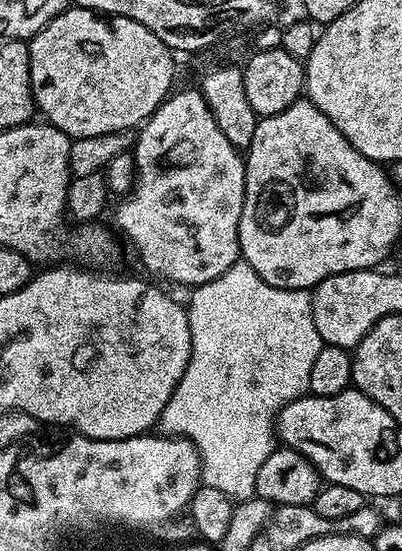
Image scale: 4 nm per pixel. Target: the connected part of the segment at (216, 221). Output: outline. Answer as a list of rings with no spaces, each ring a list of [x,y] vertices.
[[[186,88],[183,92],[175,91],[166,97],[162,104],[150,116],[145,124],[141,125],[137,133],[135,142],[132,147],[134,153],[134,186],[132,194],[127,195],[118,204],[118,209],[114,212],[113,227],[126,240],[130,240],[132,247],[138,251],[138,260],[151,272],[149,275],[163,276],[166,280],[171,280],[174,284],[190,284],[197,286],[204,282],[212,282],[212,278],[220,278],[224,270],[228,270],[233,264],[239,263],[240,260],[240,242],[238,241],[238,231],[240,230],[240,214],[244,210],[244,194],[246,193],[246,162],[240,155],[239,149],[224,138],[224,130],[216,122],[212,110],[206,105],[205,98],[202,97],[201,91]]]

